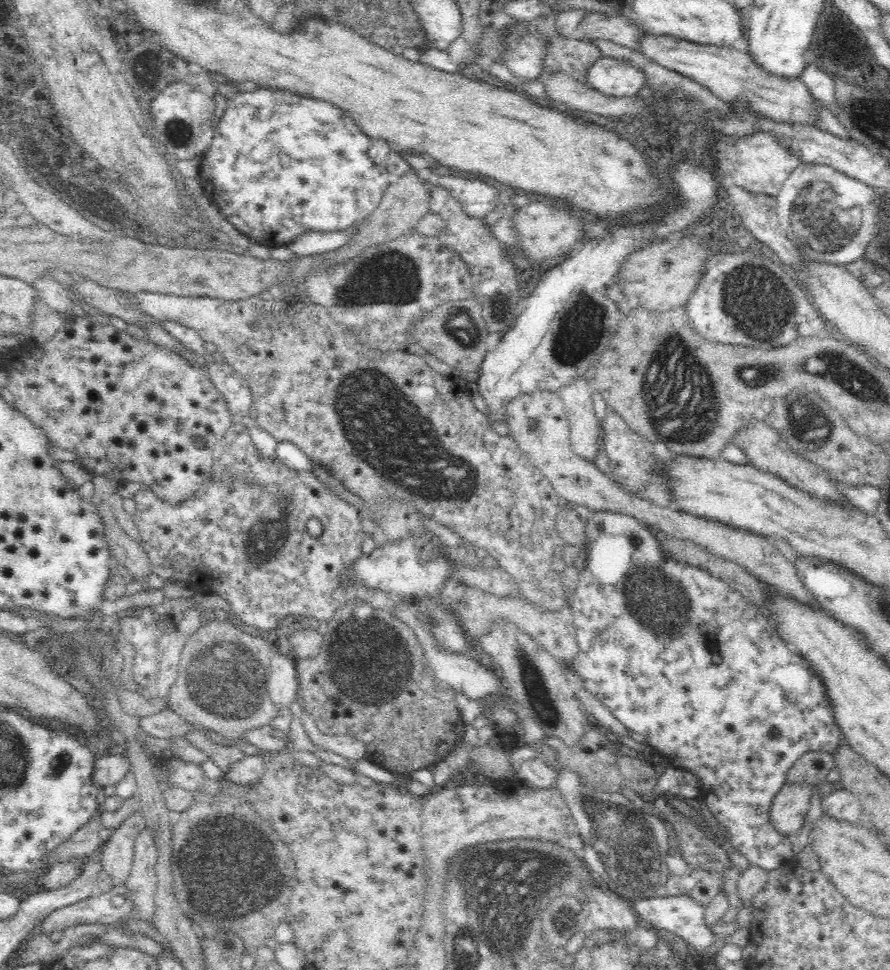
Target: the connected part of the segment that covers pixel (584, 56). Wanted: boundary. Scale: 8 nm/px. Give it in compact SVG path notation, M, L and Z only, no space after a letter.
M562 37L551 39L543 58L543 68L547 72L567 72L580 82L586 82L588 68L601 57L601 50L590 40L582 37Z

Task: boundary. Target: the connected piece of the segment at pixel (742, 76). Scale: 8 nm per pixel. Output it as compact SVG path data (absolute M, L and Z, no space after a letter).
M646 33L638 40L640 53L654 62L692 78L708 88L724 103L743 102L759 116L776 122L815 125L815 100L809 89L798 78L784 78L762 70L748 52L741 52L732 46L714 46L690 42L674 35Z

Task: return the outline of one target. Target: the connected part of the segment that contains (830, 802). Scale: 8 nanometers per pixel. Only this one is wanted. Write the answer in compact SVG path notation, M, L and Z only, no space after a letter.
M846 789L832 791L821 800L823 814L834 818L842 818L848 822L860 823L861 804L856 795Z

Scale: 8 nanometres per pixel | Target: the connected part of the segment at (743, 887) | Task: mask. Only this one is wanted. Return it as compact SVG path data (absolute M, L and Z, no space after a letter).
M750 863L748 869L743 872L736 882L738 900L731 902L729 908L724 913L722 921L729 923L736 920L738 910L750 905L750 902L752 902L758 892L766 886L766 880L768 880L768 872Z

